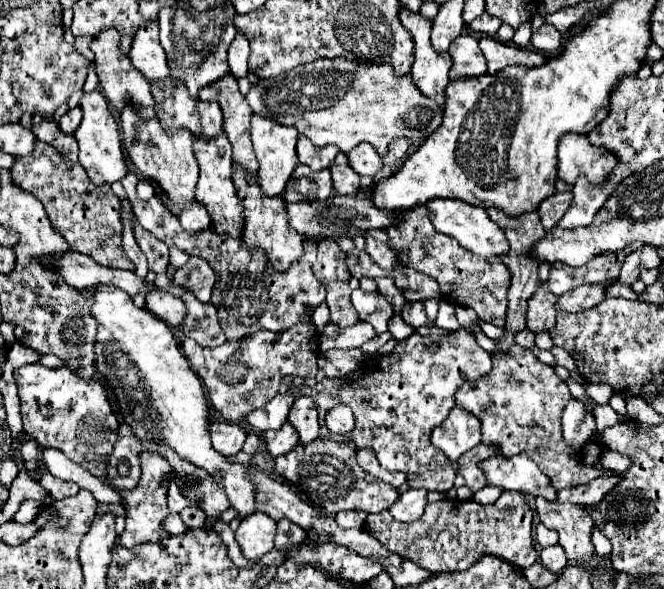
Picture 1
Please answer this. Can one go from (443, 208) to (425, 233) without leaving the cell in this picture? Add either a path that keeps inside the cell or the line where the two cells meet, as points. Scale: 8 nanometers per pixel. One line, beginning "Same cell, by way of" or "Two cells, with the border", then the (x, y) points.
Two cells, with the border (425, 205), (428, 208), (428, 215), (430, 216), (432, 225), (436, 228), (436, 231), (439, 231), (440, 233)

